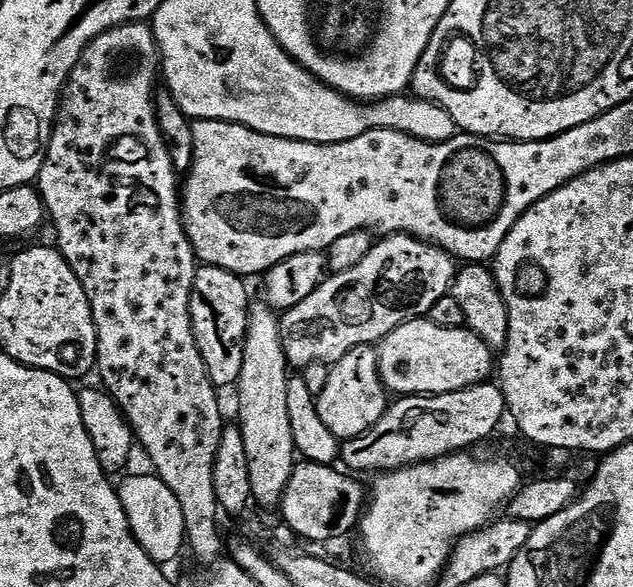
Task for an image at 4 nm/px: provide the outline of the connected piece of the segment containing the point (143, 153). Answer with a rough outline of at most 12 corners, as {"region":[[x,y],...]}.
{"region":[[151,25],[64,83],[38,189],[103,389],[225,553],[226,419],[156,119]]}

